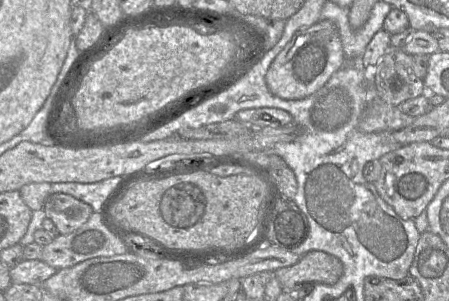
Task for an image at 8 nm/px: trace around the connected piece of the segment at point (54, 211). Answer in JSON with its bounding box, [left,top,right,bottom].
[43,193,93,235]

